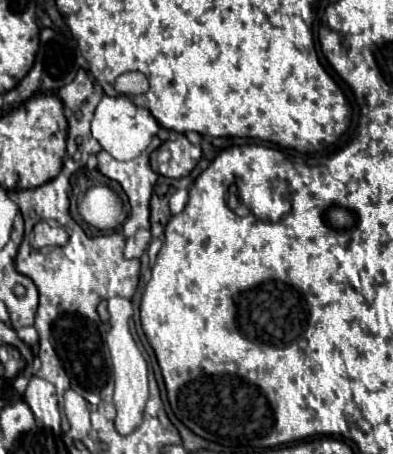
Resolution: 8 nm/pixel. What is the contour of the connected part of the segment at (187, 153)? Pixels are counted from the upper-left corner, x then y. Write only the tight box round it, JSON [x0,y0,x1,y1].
[151,135,201,177]

